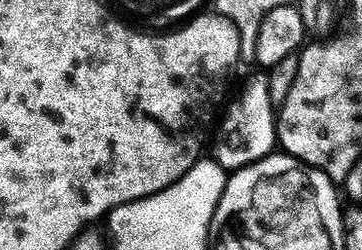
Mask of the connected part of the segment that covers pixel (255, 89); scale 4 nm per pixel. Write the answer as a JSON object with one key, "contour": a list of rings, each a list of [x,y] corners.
{"contour":[[[263,71],[255,72],[259,73],[253,74],[252,77],[244,83],[243,90],[239,93],[239,98],[237,98],[235,102],[232,100],[230,104],[226,106],[225,112],[218,122],[218,125],[220,124],[219,130],[217,130],[217,125],[213,133],[213,145],[215,141],[213,159],[222,169],[228,171],[243,169],[247,165],[259,161],[262,157],[268,157],[277,145],[275,139],[277,105],[276,102],[271,100],[267,73]]]}

